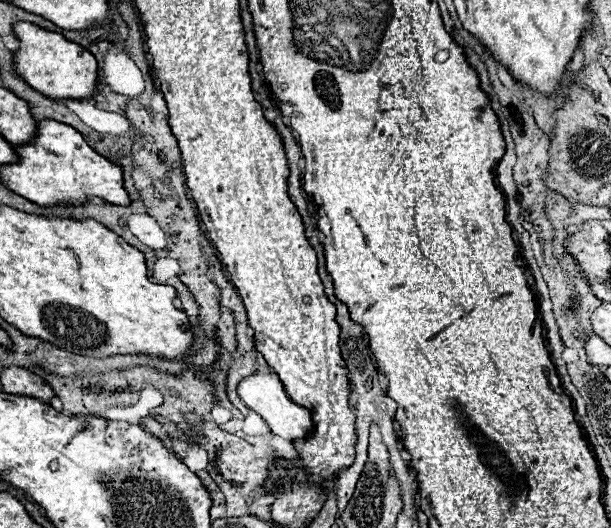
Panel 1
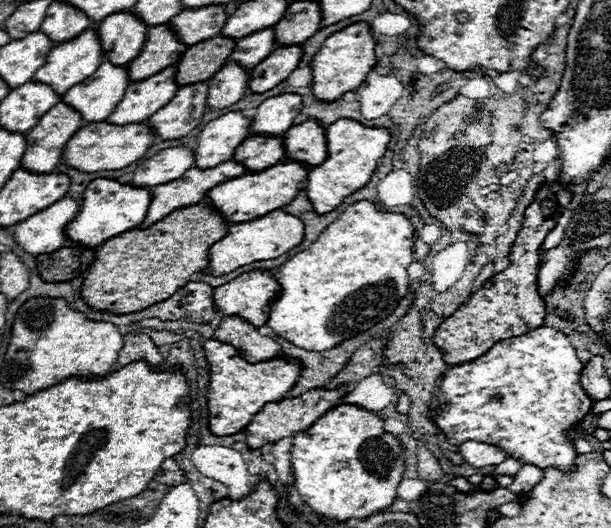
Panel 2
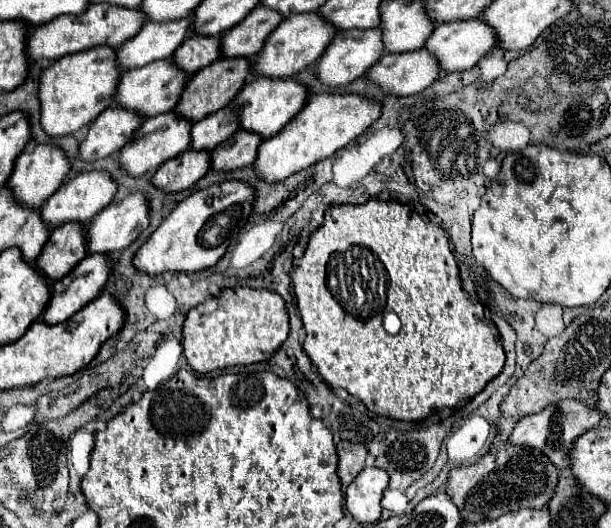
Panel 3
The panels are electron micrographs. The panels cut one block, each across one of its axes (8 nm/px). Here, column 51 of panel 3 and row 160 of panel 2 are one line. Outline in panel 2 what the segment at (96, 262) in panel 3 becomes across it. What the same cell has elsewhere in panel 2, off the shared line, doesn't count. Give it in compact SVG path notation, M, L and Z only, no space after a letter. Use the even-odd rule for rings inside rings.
M306 120L286 132L286 158L306 166L318 166L326 160L326 128L318 120Z

